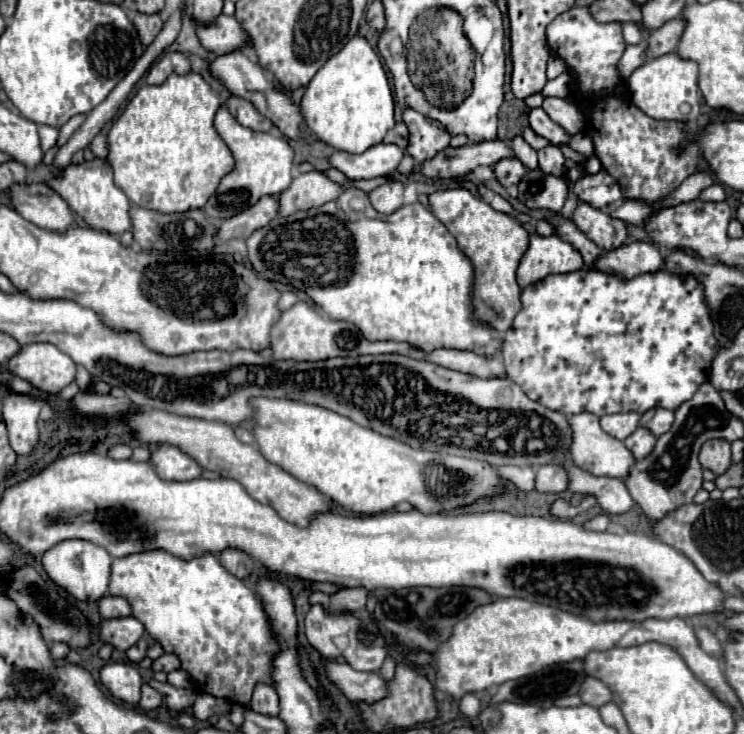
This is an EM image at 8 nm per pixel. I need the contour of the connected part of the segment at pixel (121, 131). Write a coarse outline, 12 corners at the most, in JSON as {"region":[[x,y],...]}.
{"region":[[198,72],[142,86],[108,132],[114,182],[166,214],[236,164]]}

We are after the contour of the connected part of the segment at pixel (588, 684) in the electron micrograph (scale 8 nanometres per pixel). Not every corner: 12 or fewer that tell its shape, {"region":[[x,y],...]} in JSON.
{"region":[[600,680],[582,682],[584,704],[600,708],[612,702],[612,692]]}

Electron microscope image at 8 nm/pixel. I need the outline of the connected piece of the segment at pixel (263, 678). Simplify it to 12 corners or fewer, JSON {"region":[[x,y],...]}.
{"region":[[216,556],[116,558],[110,594],[198,690],[248,704],[280,652]]}

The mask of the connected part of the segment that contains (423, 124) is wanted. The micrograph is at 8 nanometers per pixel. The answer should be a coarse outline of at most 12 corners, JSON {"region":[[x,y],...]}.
{"region":[[404,110],[406,152],[418,164],[450,146],[440,122]]}

